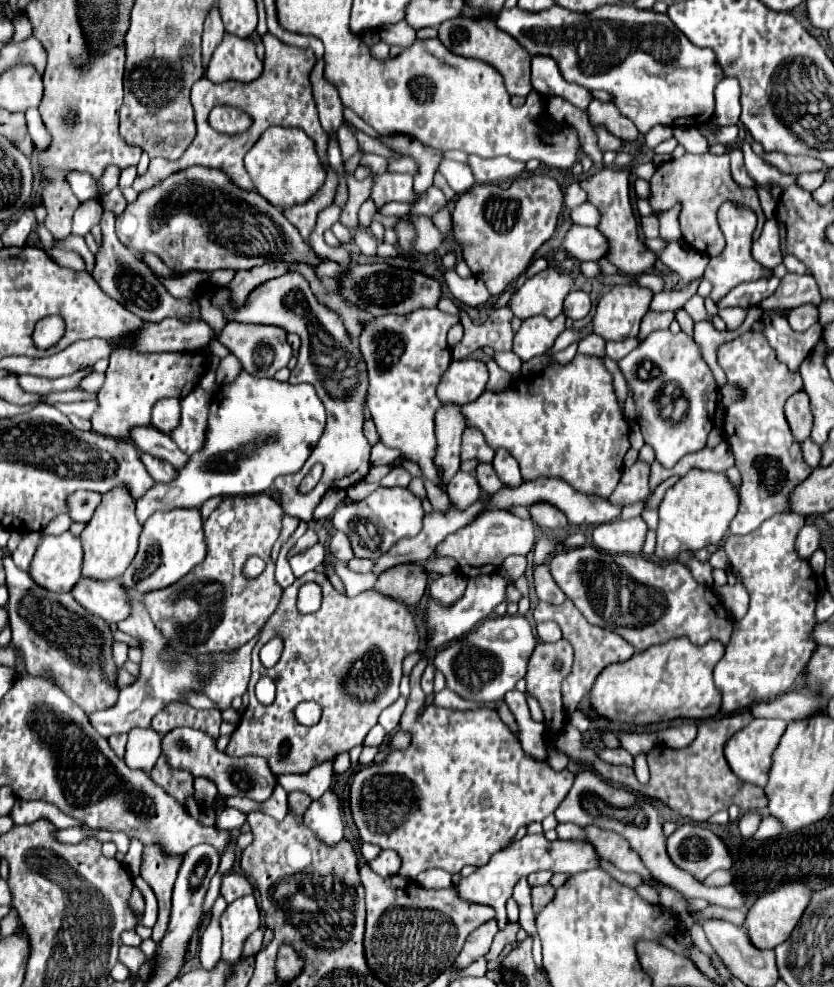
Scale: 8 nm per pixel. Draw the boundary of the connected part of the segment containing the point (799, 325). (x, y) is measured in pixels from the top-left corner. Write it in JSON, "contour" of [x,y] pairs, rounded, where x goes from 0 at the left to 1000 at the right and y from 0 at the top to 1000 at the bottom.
{"contour":[[[959,310],[959,312],[950,312],[947,318],[947,330],[954,336],[964,336],[971,330],[976,330],[981,324],[981,312],[978,310]]]}

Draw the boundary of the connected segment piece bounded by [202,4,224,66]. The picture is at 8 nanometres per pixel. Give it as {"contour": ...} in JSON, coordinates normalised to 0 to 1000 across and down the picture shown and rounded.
{"contour":[[[257,4],[252,14],[247,16],[245,22],[245,36],[242,36],[242,59],[245,59],[245,67],[249,65],[249,59],[254,57],[257,49],[264,45],[264,39],[269,36],[269,24],[264,18],[264,10]]]}

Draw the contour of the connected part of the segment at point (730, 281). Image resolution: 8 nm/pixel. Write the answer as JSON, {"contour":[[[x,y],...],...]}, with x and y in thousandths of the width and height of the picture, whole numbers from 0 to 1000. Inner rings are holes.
{"contour":[[[871,205],[871,209],[866,209],[861,213],[861,225],[863,225],[863,231],[866,231],[866,235],[871,239],[871,251],[859,261],[851,261],[851,267],[848,268],[844,276],[845,283],[854,287],[851,302],[856,306],[861,306],[866,302],[866,298],[873,298],[880,290],[885,290],[890,286],[902,286],[902,284],[909,284],[909,282],[926,280],[926,274],[914,272],[902,261],[902,235],[906,231],[904,215],[897,213],[897,211],[882,209],[878,205]]]}

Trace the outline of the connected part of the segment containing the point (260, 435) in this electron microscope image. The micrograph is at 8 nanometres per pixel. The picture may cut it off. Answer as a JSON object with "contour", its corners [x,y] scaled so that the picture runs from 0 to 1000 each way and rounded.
{"contour":[[[290,375],[285,383],[259,395],[247,430],[245,452],[211,476],[206,488],[187,488],[168,507],[163,523],[173,531],[189,517],[240,515],[254,503],[295,503],[319,498],[333,482],[355,480],[381,450],[391,432],[391,415],[376,391],[307,383]]]}

